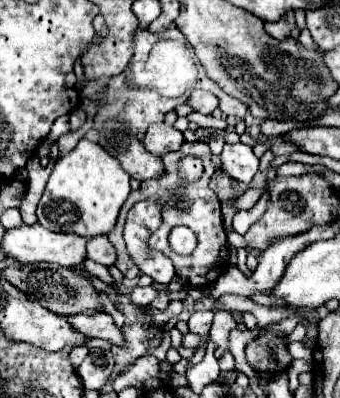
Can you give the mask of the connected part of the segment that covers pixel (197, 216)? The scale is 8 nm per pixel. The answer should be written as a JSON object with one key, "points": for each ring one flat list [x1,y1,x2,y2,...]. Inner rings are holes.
{"points":[[183,143,183,149,181,151,175,151,175,153,165,153,161,159,165,163,165,167,171,167,171,189,173,193,177,195,183,195,183,205,171,205,171,207,163,207,163,223,161,227,149,237,149,249,155,249,155,251,161,251,165,253,173,265,175,265,175,271,181,279,189,281,191,285,195,287,205,287,209,283,213,283,227,267,229,267,229,251,227,251,227,239,225,239,225,229,223,229,223,217,221,217,221,201,217,199,217,195,211,191,209,187,209,179,211,175,215,173,215,165,209,161,211,157,211,151,205,143],[183,151,187,151,187,155,197,155,199,159,203,159,203,167,205,167,205,173,203,177,199,179,199,183,193,183,187,191,181,191,179,183,177,183,177,161,179,157,183,157],[175,225,187,225,195,231,197,239,199,239,199,245,197,249,189,255,189,257,181,257,177,253,173,253,169,249,169,231,175,227]]}

